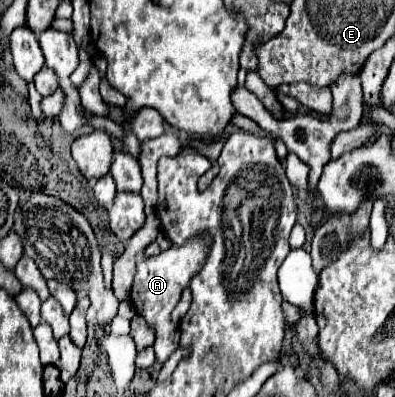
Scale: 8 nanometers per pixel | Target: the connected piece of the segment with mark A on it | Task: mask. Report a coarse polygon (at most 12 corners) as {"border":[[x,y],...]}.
{"border":[[208,236],[136,262],[130,302],[156,360],[178,348],[170,312],[200,270]]}

